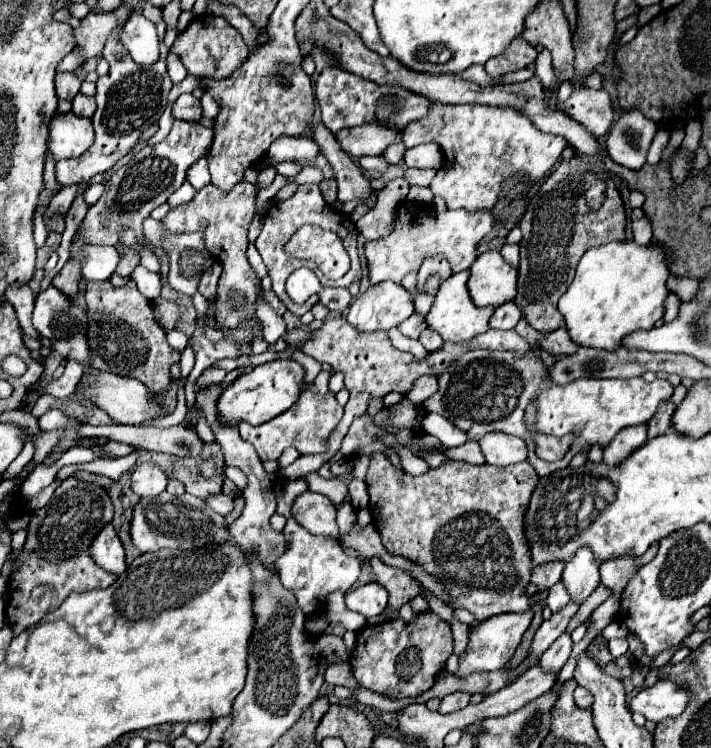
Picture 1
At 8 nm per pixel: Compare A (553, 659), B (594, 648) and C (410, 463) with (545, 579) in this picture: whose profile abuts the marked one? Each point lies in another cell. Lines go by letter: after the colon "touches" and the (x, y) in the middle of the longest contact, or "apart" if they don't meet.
A: apart
B: apart
C: apart

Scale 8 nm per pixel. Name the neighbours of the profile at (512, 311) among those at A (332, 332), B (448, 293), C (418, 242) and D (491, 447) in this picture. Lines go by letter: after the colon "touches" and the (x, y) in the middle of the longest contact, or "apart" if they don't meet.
A: touches (501, 329)
B: touches (490, 317)
C: apart
D: apart

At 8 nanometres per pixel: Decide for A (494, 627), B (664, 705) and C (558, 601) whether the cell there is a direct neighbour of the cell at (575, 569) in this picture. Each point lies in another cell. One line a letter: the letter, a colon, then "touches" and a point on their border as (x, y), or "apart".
A: apart
B: apart
C: touches (566, 590)

